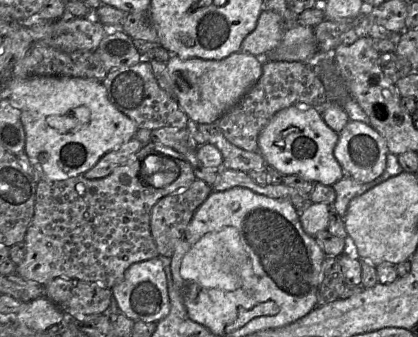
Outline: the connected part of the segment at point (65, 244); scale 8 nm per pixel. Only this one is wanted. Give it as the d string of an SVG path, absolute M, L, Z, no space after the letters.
M152 142L104 178L87 179L78 175L60 181L40 180L36 184L33 218L24 239L25 258L17 265L16 274L41 285L55 278L74 278L111 289L124 279L125 271L132 264L159 256L150 230L151 210L162 197L188 188L195 180L183 154Z

